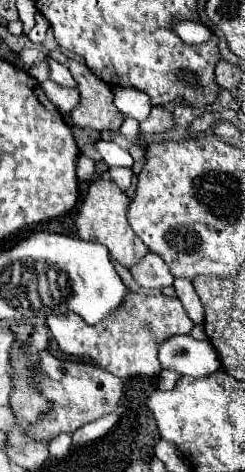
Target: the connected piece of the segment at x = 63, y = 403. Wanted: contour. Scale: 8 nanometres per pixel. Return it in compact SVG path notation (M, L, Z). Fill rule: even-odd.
M50 352L40 354L40 372L34 374L36 384L40 386L42 394L52 402L52 412L44 414L44 418L28 428L28 436L34 440L52 440L58 434L66 432L72 434L86 422L98 420L112 408L116 408L122 396L122 380L112 376L110 372L82 362L68 362L58 360Z

